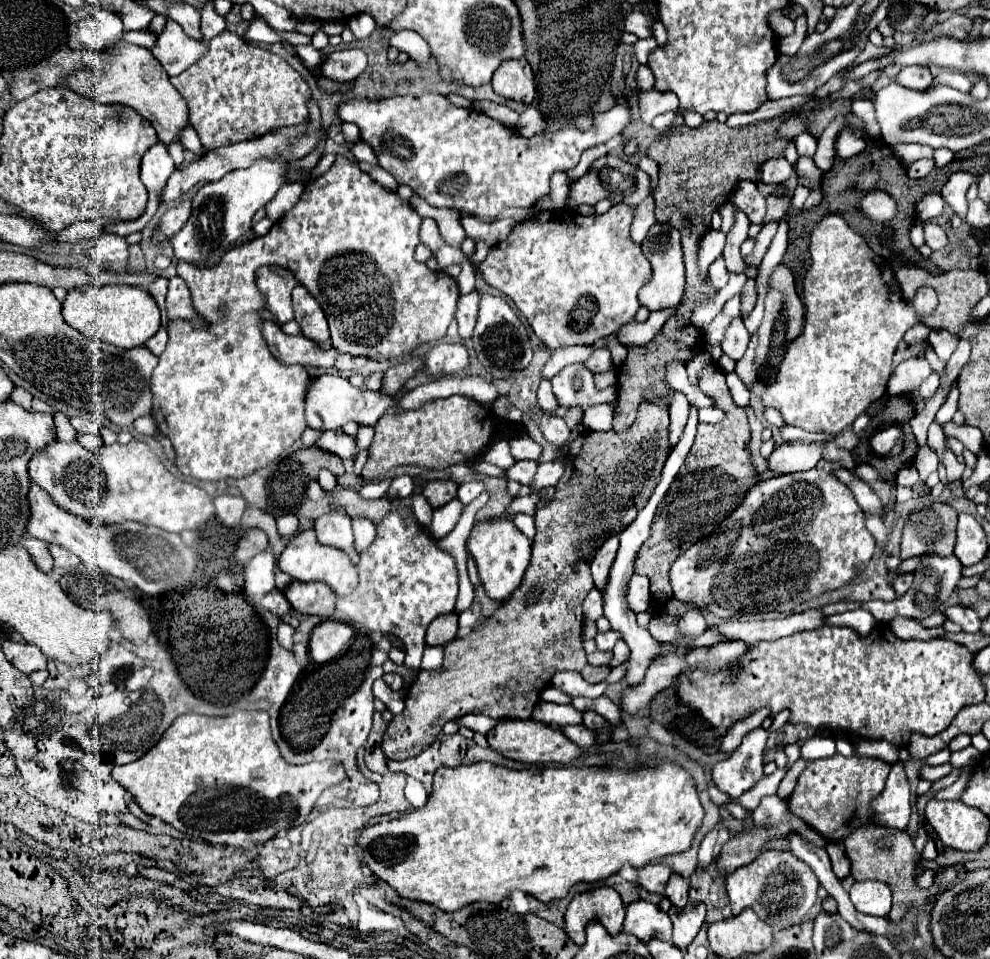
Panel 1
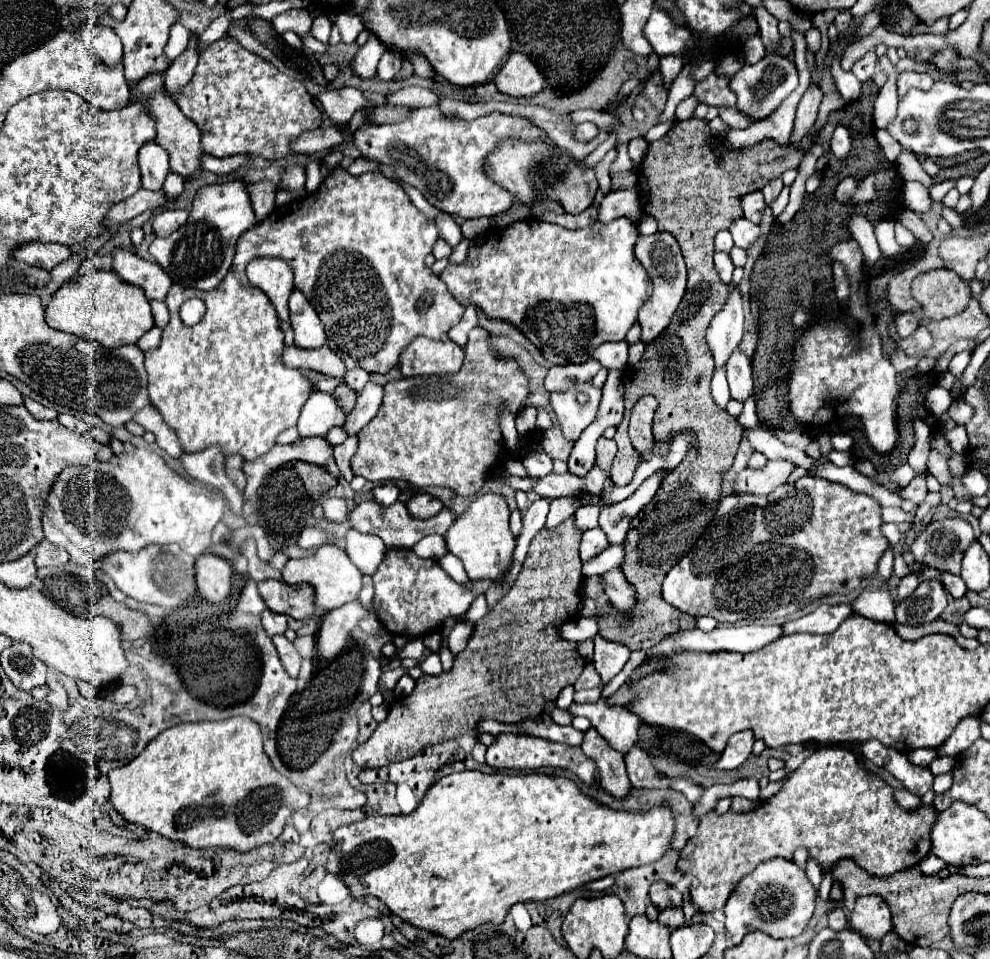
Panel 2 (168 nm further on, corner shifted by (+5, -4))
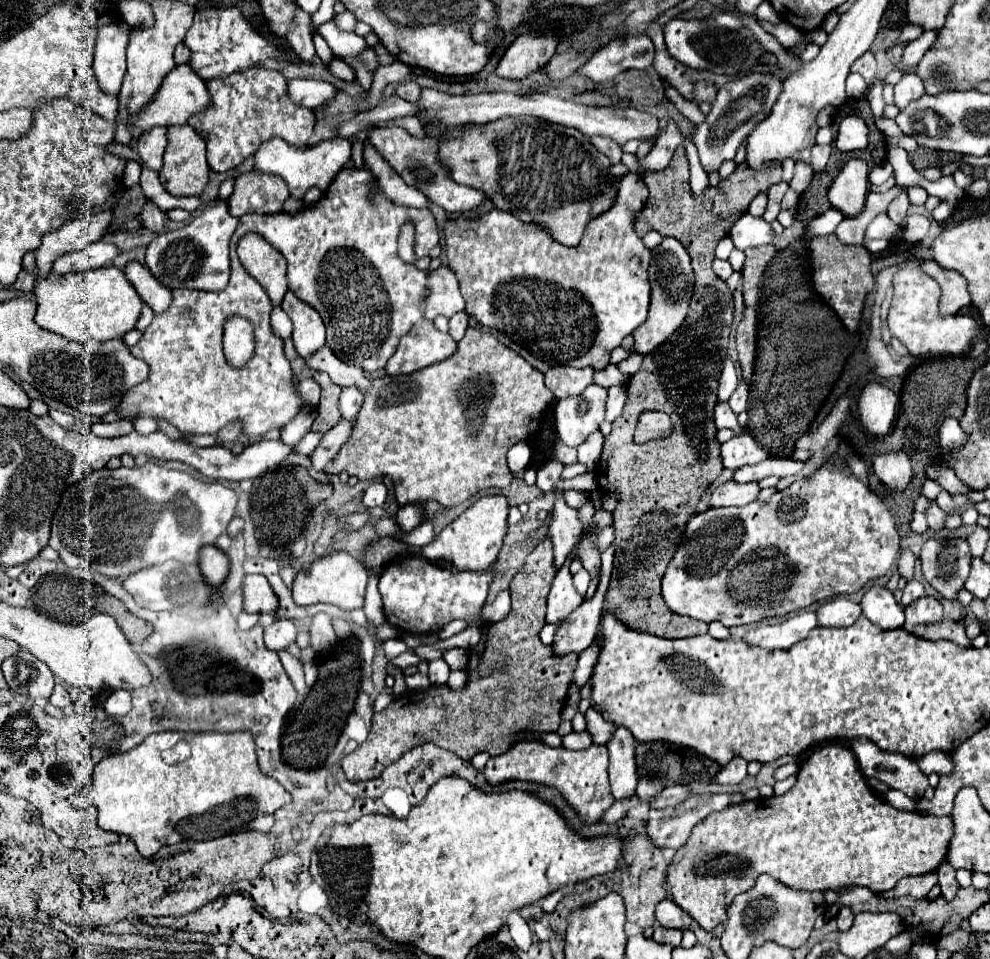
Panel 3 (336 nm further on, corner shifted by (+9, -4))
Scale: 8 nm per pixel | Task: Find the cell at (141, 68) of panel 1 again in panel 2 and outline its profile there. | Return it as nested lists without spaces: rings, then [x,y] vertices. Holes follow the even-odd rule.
[[[155,72],[151,76],[141,78],[141,82],[137,82],[135,88],[131,90],[131,102],[139,102],[147,108],[147,112],[151,114],[151,118],[155,118],[155,126],[157,126],[157,142],[159,146],[163,146],[169,154],[169,162],[171,162],[171,172],[177,172],[181,176],[191,176],[197,168],[199,168],[199,156],[203,154],[201,146],[199,146],[199,128],[195,126],[195,122],[191,122],[187,116],[183,116],[183,112],[179,110],[179,106],[175,104],[175,100],[169,96],[169,92],[163,86],[163,74]]]

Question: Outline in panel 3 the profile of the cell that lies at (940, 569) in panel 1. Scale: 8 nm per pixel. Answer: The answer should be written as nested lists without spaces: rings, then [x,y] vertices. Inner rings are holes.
[[[923,596],[923,598],[915,600],[911,606],[905,608],[905,624],[903,624],[903,628],[913,632],[915,626],[919,626],[919,624],[935,624],[935,622],[941,620],[941,616],[943,616],[941,602],[931,598],[931,596]]]

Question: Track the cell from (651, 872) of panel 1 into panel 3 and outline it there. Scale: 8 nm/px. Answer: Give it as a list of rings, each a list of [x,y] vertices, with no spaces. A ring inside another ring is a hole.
[[[665,898],[665,900],[661,900],[657,904],[655,916],[657,916],[657,920],[659,920],[661,926],[675,928],[675,930],[687,930],[693,924],[691,916],[687,912],[683,912],[671,898]]]

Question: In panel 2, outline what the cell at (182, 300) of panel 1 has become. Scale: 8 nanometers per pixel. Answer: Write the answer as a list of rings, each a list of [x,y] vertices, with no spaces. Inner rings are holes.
[[[115,248],[111,258],[113,258],[113,272],[123,282],[143,288],[147,298],[165,300],[171,288],[171,278],[163,274],[161,266],[157,266],[155,262],[141,260],[139,256],[131,254],[129,248]]]

